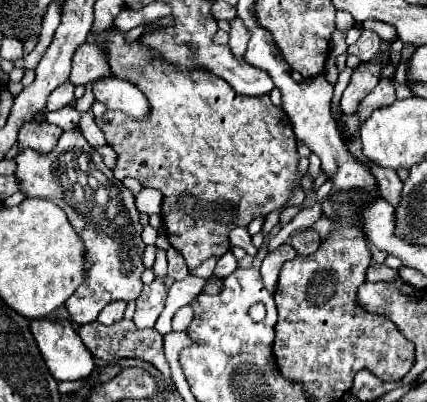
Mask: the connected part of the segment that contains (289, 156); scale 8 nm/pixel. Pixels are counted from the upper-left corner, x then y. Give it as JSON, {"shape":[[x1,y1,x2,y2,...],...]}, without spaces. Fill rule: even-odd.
{"shape":[[105,30,101,36,97,36,97,42,103,42,107,40,109,42,109,66,111,66,111,72,115,78,123,78,123,80,129,80,133,82,135,86,139,86,139,90,147,96,149,104,151,104,151,114,147,120,133,120,129,116,125,116,123,112,105,112,101,118,97,118,97,126,101,128,101,132,105,134,105,140,109,146,113,146,113,150,117,152,119,160,117,160,117,166,113,170,115,178,123,180,127,176,139,180,145,188,157,188,163,192,163,210,161,210,161,216,165,220,165,226,167,226,167,240,169,244,179,250,187,262,187,266,199,266,201,262,205,262,209,256,221,256,221,252,225,252,229,248,229,238,227,234,231,232,231,226,247,226,253,218,257,216,263,216,267,218,271,212,281,212,287,208,289,200,293,198,293,190,295,190,295,182,299,178,299,154,297,154,297,138,291,130,291,124,287,120,287,114,283,112,283,108,277,108,271,104,269,96,239,96,235,90,231,90,229,84,225,84,225,80,219,80,217,76,211,76,209,72,205,70,187,70,187,68,177,68,177,66,171,66,167,64,165,60,159,60,157,56,153,56,145,46,141,46,137,40,133,44,127,44,125,42,125,36,123,32,109,32]]}

